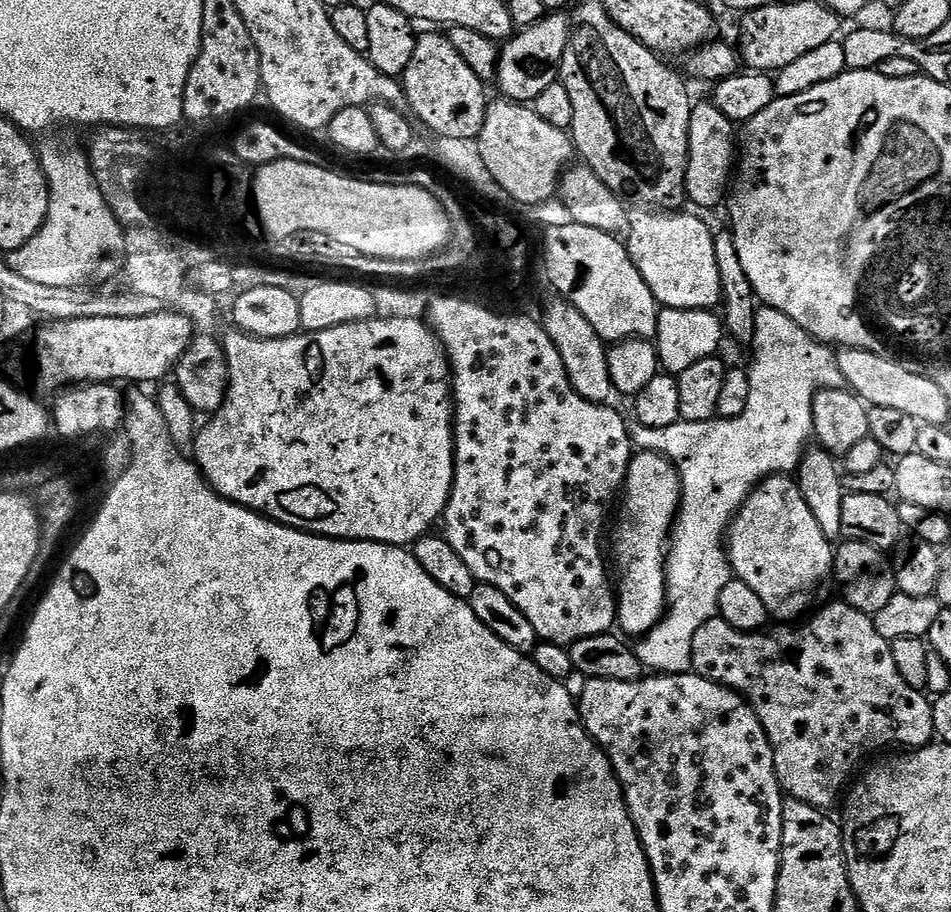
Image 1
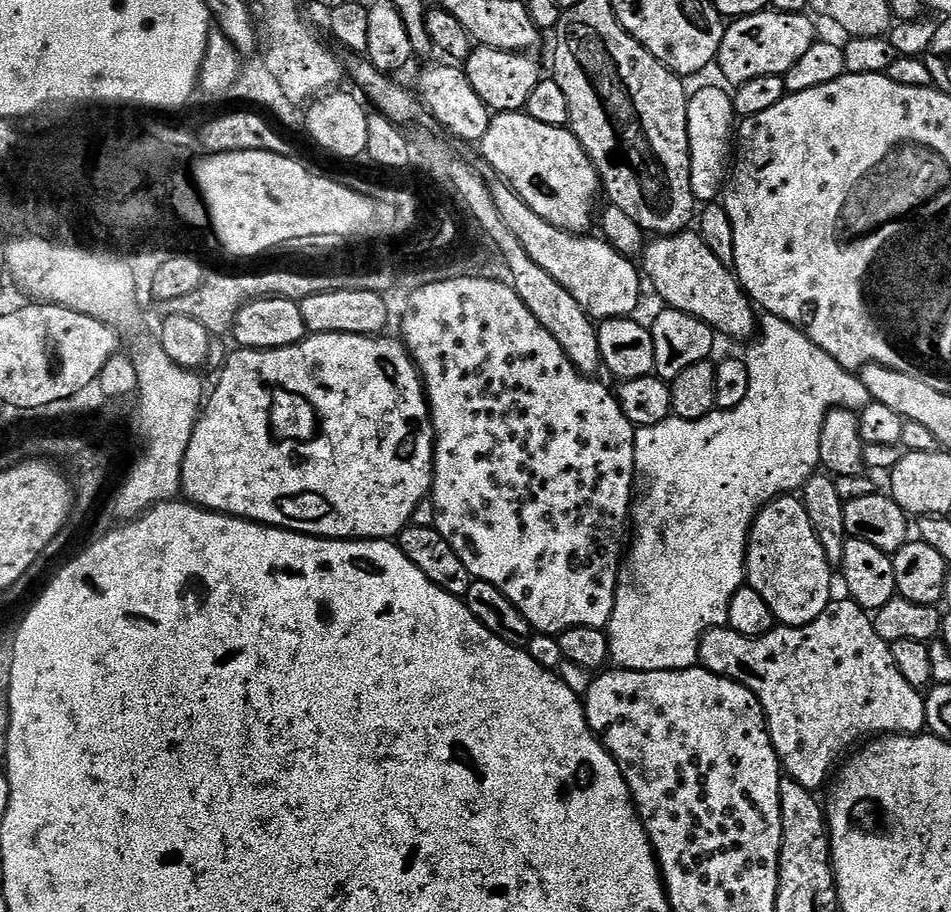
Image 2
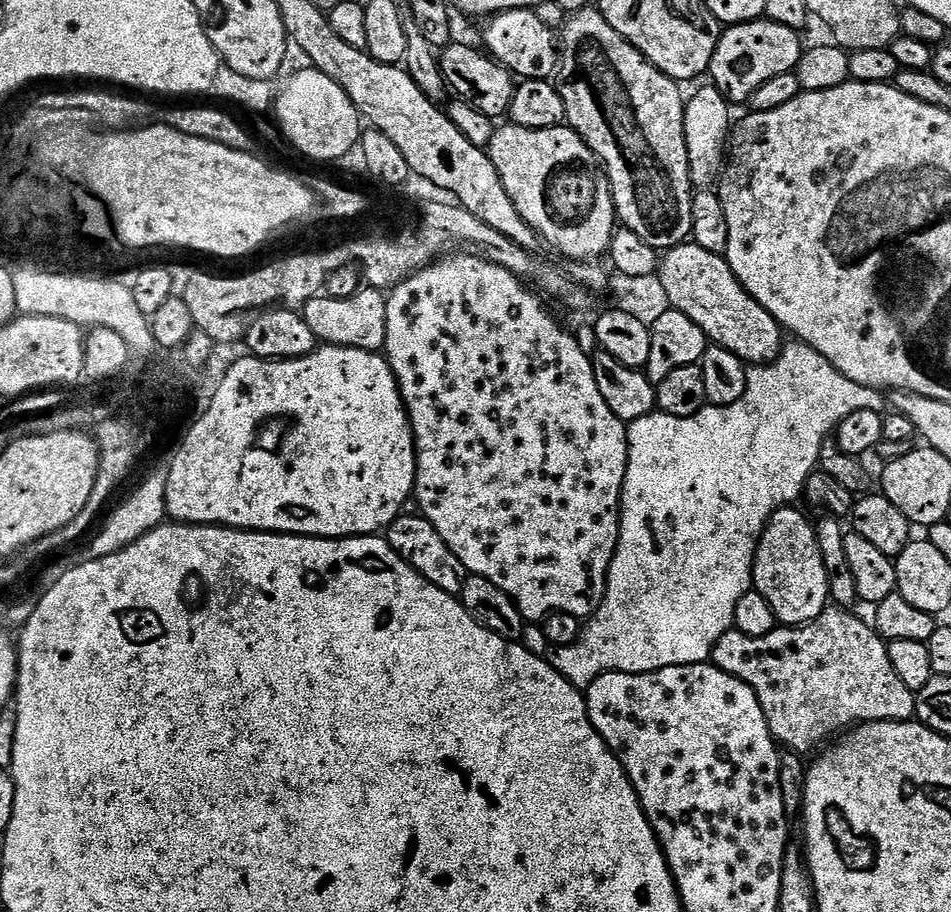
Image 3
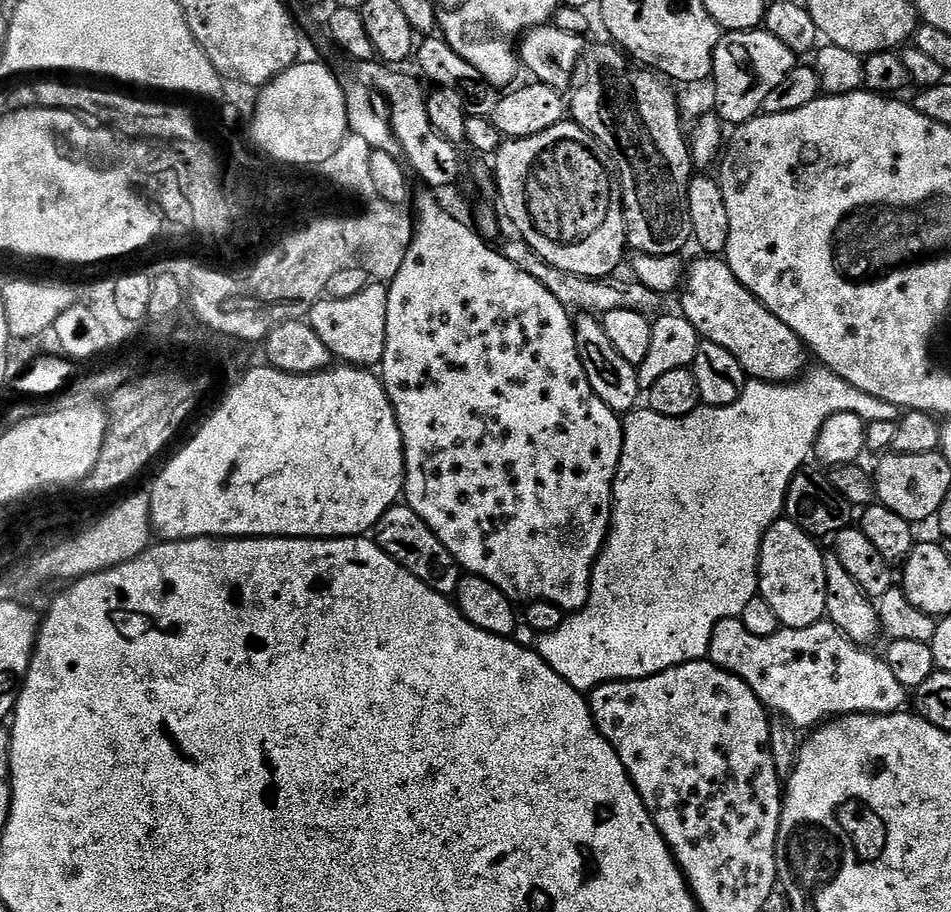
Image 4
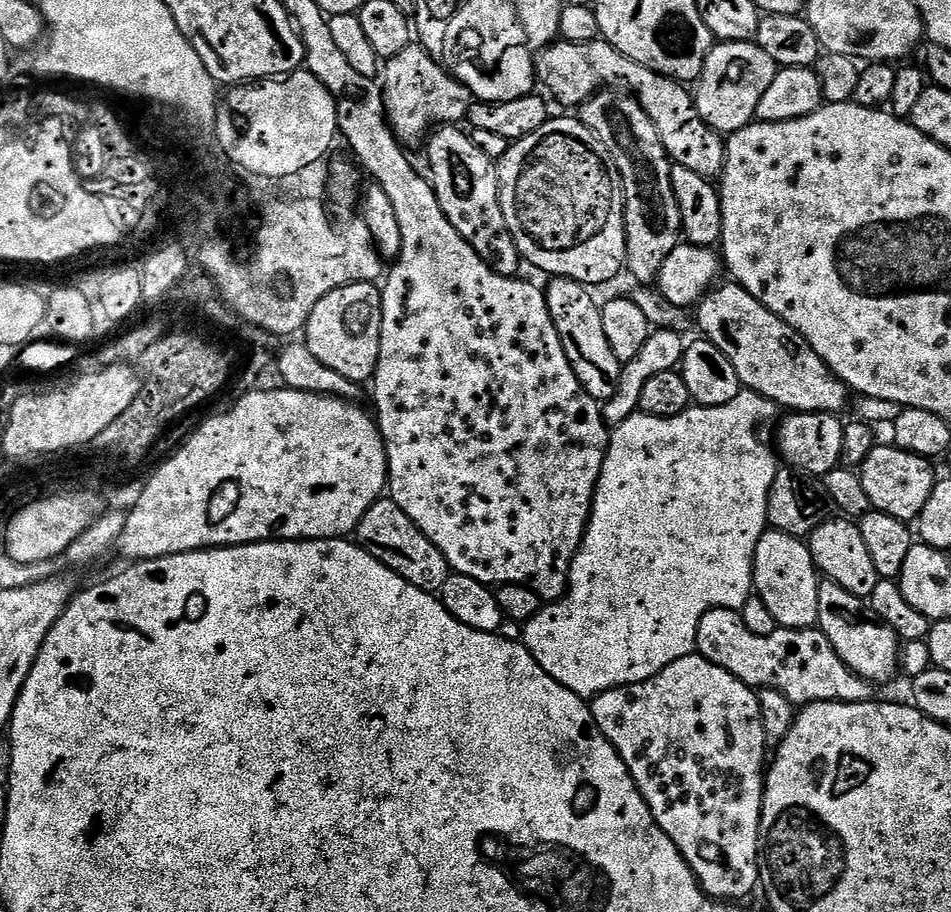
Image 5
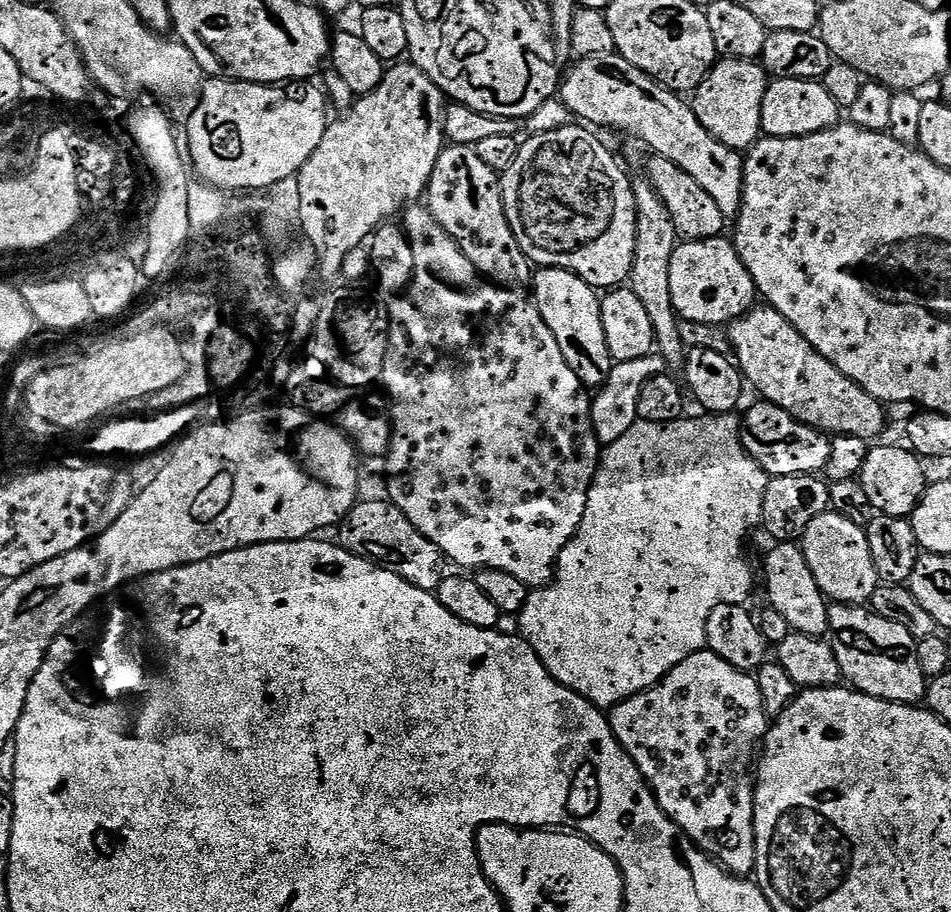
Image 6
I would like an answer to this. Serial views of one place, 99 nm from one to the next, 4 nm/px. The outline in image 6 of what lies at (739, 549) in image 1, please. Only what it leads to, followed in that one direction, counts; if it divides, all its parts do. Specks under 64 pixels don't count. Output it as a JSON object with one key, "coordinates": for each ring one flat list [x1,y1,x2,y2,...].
{"coordinates":[[776,542,771,546,773,548,769,550,768,557,764,560,764,588,768,591,767,603,786,618,793,633,827,637,830,604,822,594,818,582,814,582,814,574,810,574,810,566,804,557,803,547,796,542]]}

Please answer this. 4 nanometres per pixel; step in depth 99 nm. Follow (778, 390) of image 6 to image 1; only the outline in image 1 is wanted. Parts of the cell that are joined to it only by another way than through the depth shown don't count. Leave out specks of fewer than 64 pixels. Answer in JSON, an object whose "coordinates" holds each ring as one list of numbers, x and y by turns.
{"coordinates":[[640,206,635,210,637,212,629,211,626,216,626,247,634,266,638,266,638,274,642,274,646,286,650,286,657,305,665,308,715,309,721,299,718,258,714,258,716,238,713,229,708,229,706,221,691,216,685,210,653,210,648,206]]}

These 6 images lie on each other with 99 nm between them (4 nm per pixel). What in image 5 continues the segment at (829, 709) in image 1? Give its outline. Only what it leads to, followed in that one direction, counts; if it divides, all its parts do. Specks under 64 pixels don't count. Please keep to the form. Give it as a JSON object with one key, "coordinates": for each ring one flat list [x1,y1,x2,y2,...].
{"coordinates":[[712,608,700,623,696,652,722,666,722,670,734,674,734,678,753,690,783,689,788,680,788,701,797,706,818,702,861,704,864,700,873,699,873,685,850,670,846,662,842,662,824,632,816,628,790,628,784,635,788,636,788,640,783,635,759,637,747,629,746,622,737,609]]}

